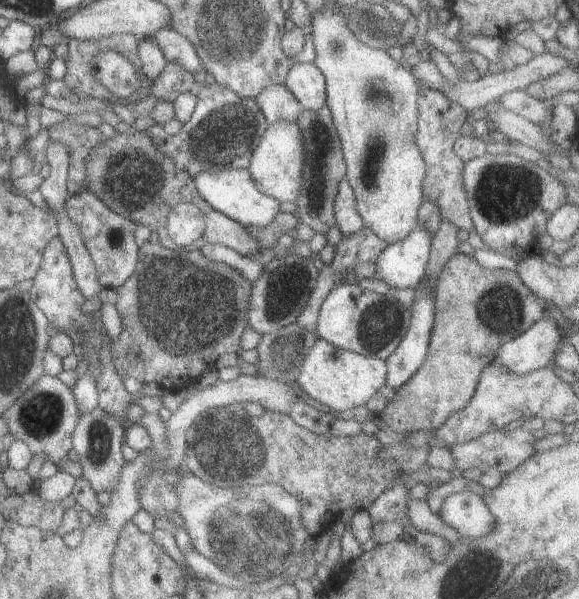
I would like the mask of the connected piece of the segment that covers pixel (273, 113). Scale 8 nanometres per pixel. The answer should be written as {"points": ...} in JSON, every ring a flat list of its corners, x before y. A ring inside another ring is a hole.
{"points":[[271,84,254,98,267,124,275,120,295,122,303,108,283,84]]}

